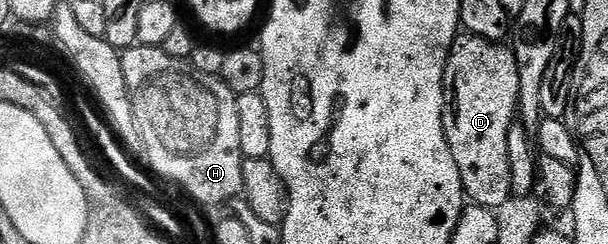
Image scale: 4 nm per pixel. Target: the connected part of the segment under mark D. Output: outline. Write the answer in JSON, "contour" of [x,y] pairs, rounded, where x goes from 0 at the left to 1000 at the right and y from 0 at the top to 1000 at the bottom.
{"contour":[[[757,139],[750,156],[748,180],[742,189],[742,209],[735,225],[735,254],[729,279],[729,525],[738,611],[745,627],[745,660],[752,660],[752,709],[758,709],[758,758],[762,762],[763,803],[776,836],[813,857],[831,832],[844,795],[839,766],[837,709],[837,615],[836,566],[842,508],[849,500],[854,451],[854,332],[850,242],[845,234],[842,197],[832,172],[785,152],[783,143]]]}

